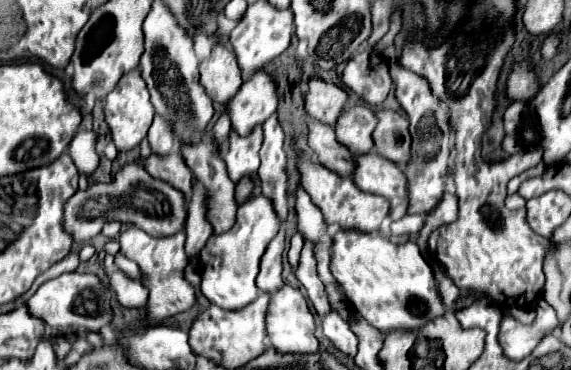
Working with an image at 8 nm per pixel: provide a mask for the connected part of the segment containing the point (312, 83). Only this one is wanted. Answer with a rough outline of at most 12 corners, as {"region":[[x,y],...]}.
{"region":[[318,70],[308,80],[304,108],[312,118],[334,124],[346,92],[324,82]]}

